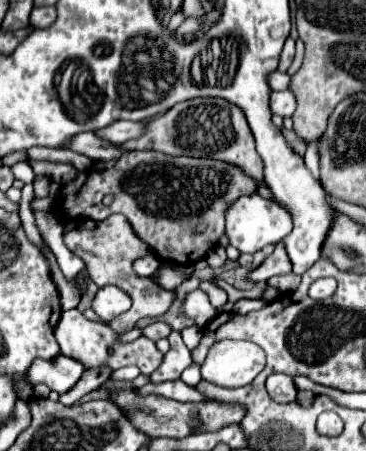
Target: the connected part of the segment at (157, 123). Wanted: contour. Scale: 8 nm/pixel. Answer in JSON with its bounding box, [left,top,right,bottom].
[117,97,273,199]

